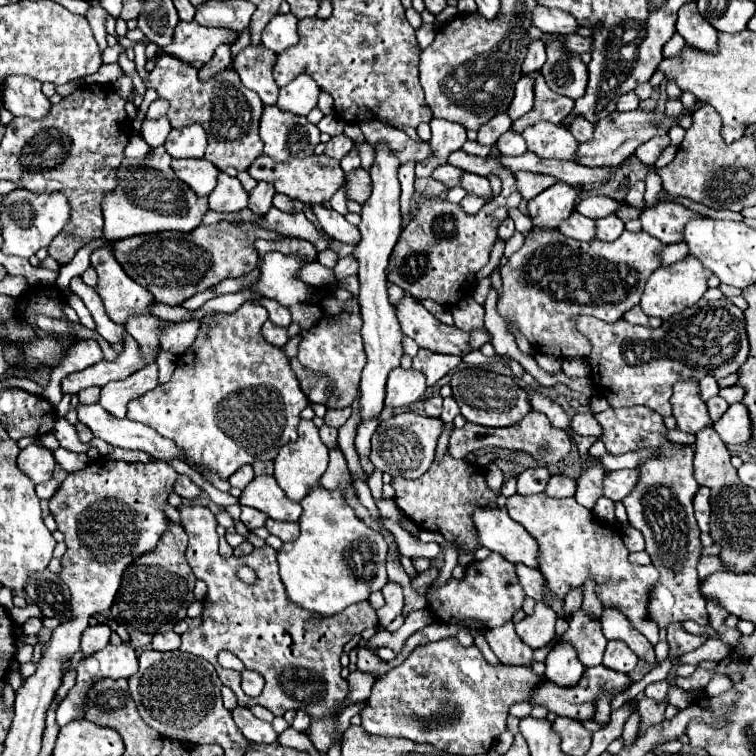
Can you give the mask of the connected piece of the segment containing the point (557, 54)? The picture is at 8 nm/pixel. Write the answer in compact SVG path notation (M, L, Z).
M553 34L551 42L547 42L547 62L543 64L541 74L553 92L577 100L585 94L587 66L581 62L579 54L563 50L561 42L561 34Z

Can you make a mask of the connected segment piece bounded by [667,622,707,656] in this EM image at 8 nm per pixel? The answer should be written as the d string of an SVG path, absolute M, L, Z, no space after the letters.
M679 622L667 626L667 642L671 646L669 656L681 656L685 652L691 652L691 650L699 648L701 644L705 644L705 640L707 640L707 636L693 636L693 634L685 632Z

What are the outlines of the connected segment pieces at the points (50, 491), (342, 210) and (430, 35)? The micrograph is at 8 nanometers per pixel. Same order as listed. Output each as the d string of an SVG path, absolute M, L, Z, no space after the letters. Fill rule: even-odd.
M49 480L49 482L45 482L45 484L37 484L37 486L35 486L35 492L37 492L39 498L51 498L57 488L59 488L59 482Z
M343 185L331 198L330 205L332 209L345 216L348 213L347 202L346 188Z
M423 24L419 30L417 30L417 42L419 42L419 48L425 50L435 38L435 26L433 24Z

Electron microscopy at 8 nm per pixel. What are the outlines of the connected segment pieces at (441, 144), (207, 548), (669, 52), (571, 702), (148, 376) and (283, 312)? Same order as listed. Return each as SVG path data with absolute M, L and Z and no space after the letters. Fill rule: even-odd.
M433 118L429 122L431 126L431 150L433 150L433 156L415 164L415 176L417 178L423 178L423 176L429 176L437 166L445 164L447 156L455 150L459 150L465 140L467 140L467 130L461 126L461 124L455 124L455 122L447 122L447 120L439 120L439 118Z
M183 504L179 514L181 514L183 528L189 536L187 562L189 562L191 570L195 572L195 576L207 584L207 598L203 600L203 622L199 628L185 632L181 636L183 638L181 650L191 652L191 654L201 656L207 662L211 662L215 666L223 686L229 686L237 694L239 706L245 706L245 708L263 706L263 708L271 710L275 716L283 716L287 710L303 710L303 712L311 714L311 726L308 729L309 740L321 754L327 752L335 740L341 740L341 736L337 732L337 712L339 712L339 702L343 702L343 698L347 698L347 680L341 678L339 656L343 652L343 646L355 634L361 634L365 628L377 626L377 612L371 608L369 602L359 602L359 604L343 610L343 614L335 614L335 618L319 618L319 614L307 614L307 610L299 610L299 606L291 606L291 602L287 602L287 592L283 590L283 582L279 578L277 552L273 548L263 546L263 548L255 548L249 556L223 558L217 552L219 536L215 532L217 520L215 520L213 512L199 504ZM243 564L255 570L255 574L257 574L255 584L245 584L237 578L237 568ZM221 650L233 652L245 664L247 670L255 670L265 678L265 688L259 696L249 698L247 694L243 694L241 672L223 670L219 666L217 654Z
M673 34L673 38L663 46L663 58L673 58L683 46L685 46L683 38L679 34Z
M593 666L593 668L585 668L583 678L575 686L565 688L565 686L555 686L553 682L543 682L533 692L531 704L541 704L549 712L555 712L557 716L569 716L569 718L575 718L579 722L585 722L585 720L593 720L593 714L595 714L595 704L593 702L595 702L595 698L599 698L601 694L615 696L615 694L623 692L625 688L629 688L631 684L633 684L633 680L627 674L609 670L605 666Z
M153 360L145 368L137 370L137 374L131 374L125 380L109 382L107 386L103 386L99 404L109 414L113 414L117 418L125 418L127 402L143 396L145 392L153 390L155 386L157 386L157 362Z
M261 298L259 300L261 306L267 308L269 312L269 320L277 326L289 326L291 324L291 314L285 306L279 306L279 302L271 302L271 298Z

